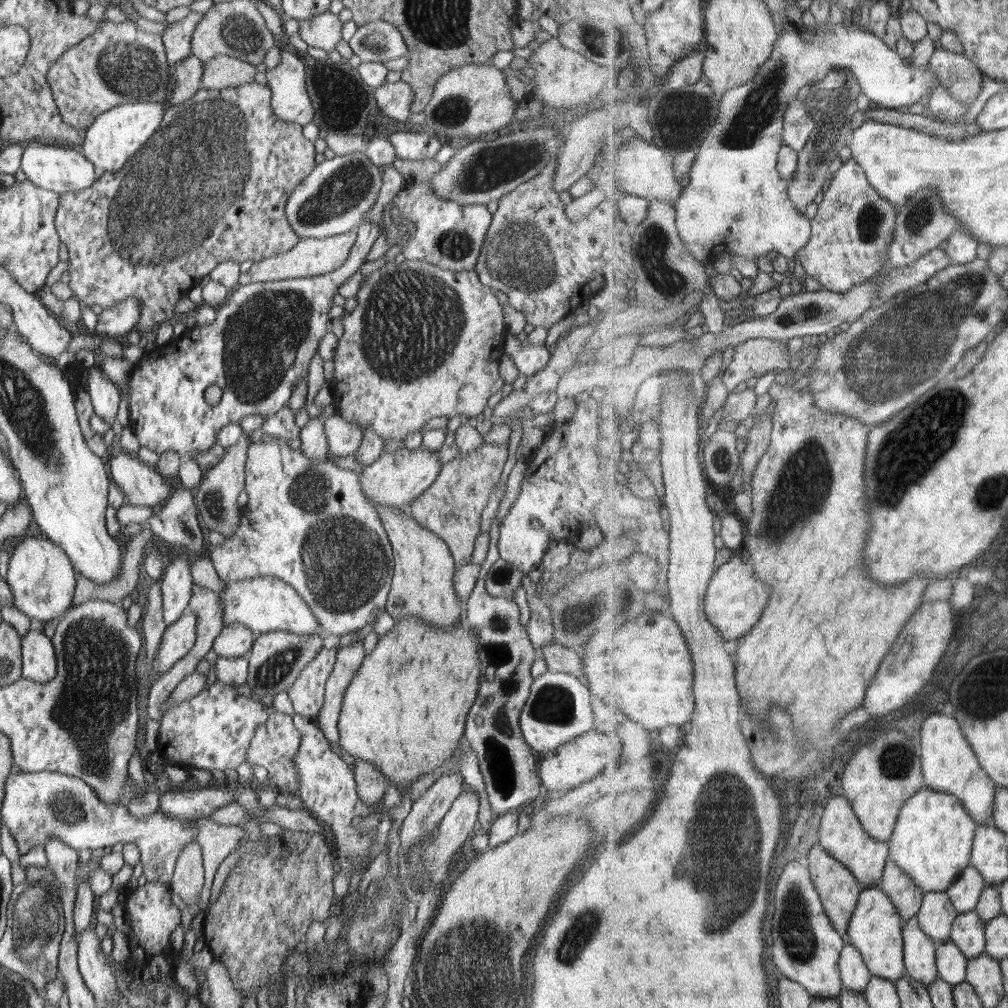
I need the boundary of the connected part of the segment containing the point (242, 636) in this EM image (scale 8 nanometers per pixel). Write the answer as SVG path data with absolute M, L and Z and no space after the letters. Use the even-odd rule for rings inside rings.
M232 623L224 626L220 634L214 639L211 648L218 657L236 658L248 655L255 641L256 634L247 626Z

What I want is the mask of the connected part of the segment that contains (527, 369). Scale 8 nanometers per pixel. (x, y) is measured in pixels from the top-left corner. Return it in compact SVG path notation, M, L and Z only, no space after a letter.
M507 334L505 339L504 353L514 360L518 371L526 377L535 376L545 368L551 357L551 350L545 345L522 343L511 334Z

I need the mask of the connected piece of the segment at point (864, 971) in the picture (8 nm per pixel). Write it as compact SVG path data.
M851 942L843 950L841 969L845 988L860 992L866 992L875 975L866 962L862 950Z

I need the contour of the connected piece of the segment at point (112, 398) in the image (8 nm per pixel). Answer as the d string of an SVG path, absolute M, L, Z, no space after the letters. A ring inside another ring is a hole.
M96 368L89 371L87 385L95 414L112 426L120 402L120 392L116 385L108 378L102 378Z

